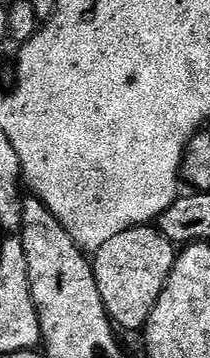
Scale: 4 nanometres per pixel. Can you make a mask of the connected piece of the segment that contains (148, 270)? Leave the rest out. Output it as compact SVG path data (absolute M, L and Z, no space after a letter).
M148 226L132 227L119 233L119 237L111 237L111 241L92 256L99 297L103 297L110 319L122 332L140 332L149 322L151 309L155 309L155 301L159 301L167 285L174 258L175 245L167 241L160 231Z

